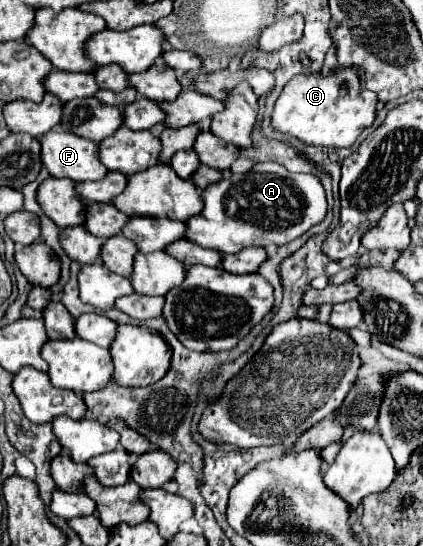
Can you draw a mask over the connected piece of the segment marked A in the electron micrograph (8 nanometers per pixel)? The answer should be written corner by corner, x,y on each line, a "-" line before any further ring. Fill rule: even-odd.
276,162
254,164
250,172
232,174
230,178
208,186
202,192
202,200
202,212
186,220
186,240
176,240
168,244
166,250
170,256
184,262
186,266
218,266
220,252
236,254
240,252
240,248
248,246
274,248
280,244
288,244
288,240
302,236
308,228
318,224
328,210
324,188
316,176
292,174

